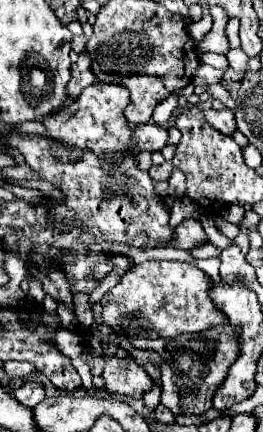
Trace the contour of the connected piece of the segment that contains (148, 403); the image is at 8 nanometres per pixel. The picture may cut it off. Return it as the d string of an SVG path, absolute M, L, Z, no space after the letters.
M155 382L153 392L147 392L147 396L143 397L145 408L149 408L153 412L155 406L159 406L159 396L161 396L161 386Z

